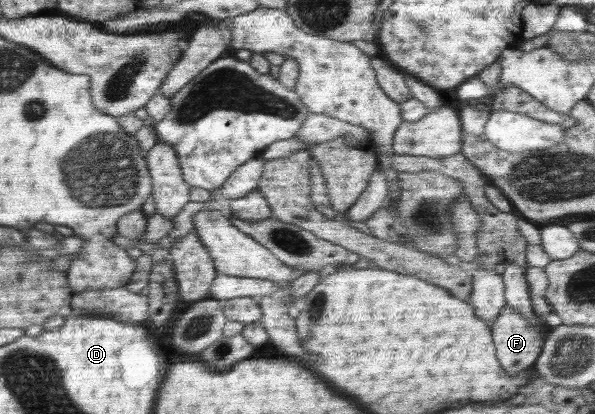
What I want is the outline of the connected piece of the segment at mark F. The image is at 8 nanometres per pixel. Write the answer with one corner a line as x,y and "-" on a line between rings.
507,303
491,327
495,354
509,376
534,365
546,342
540,326
535,326

